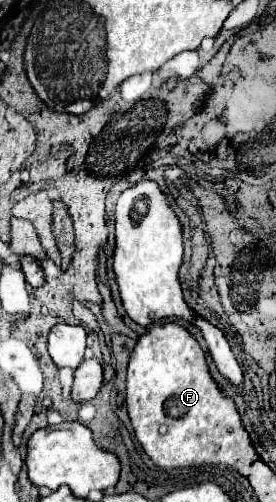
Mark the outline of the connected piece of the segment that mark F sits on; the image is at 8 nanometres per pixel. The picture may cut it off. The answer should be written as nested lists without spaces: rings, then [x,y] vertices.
[[[178,323],[156,325],[138,339],[128,365],[126,407],[136,439],[162,469],[226,465],[242,473],[258,459],[234,399],[210,375],[196,337]]]

